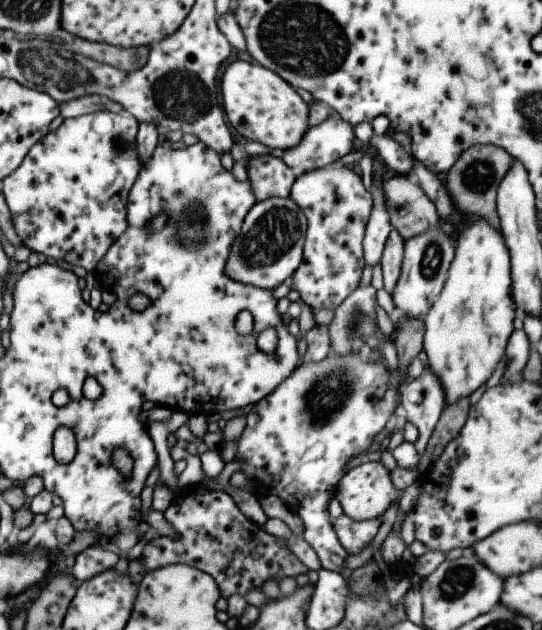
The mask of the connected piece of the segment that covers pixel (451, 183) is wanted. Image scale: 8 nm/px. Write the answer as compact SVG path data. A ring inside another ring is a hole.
M472 145L462 151L457 161L449 168L443 182L455 209L461 211L465 216L475 215L475 219L482 218L493 229L498 229L499 221L495 207L496 191L499 183L503 181L503 175L509 169L511 161L513 161L513 157L496 145Z

